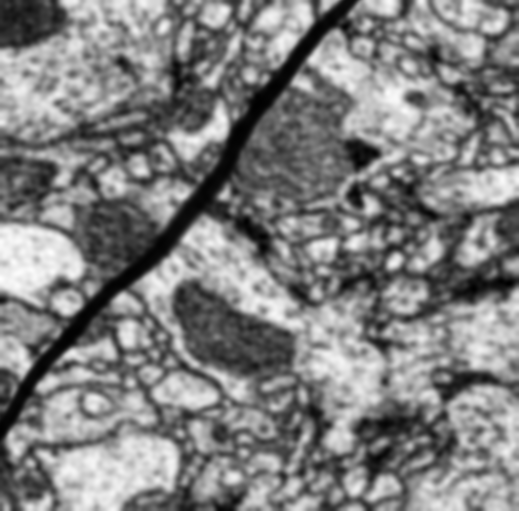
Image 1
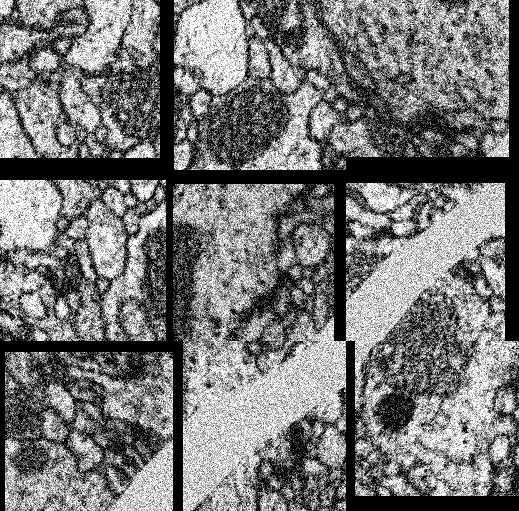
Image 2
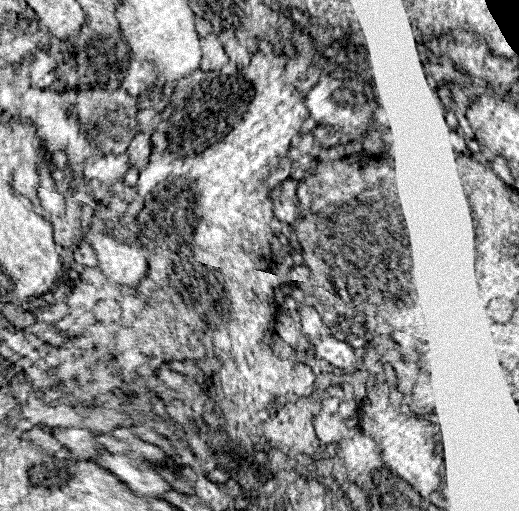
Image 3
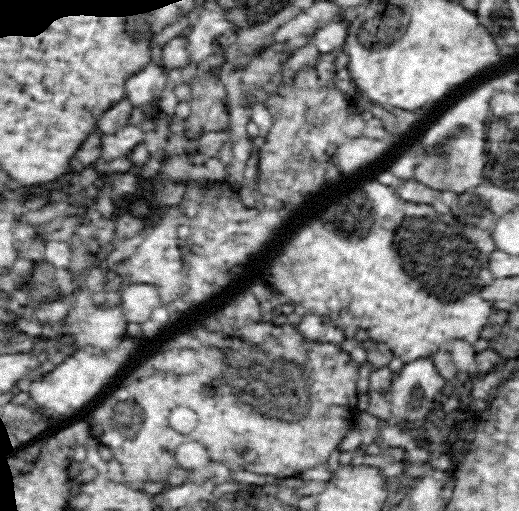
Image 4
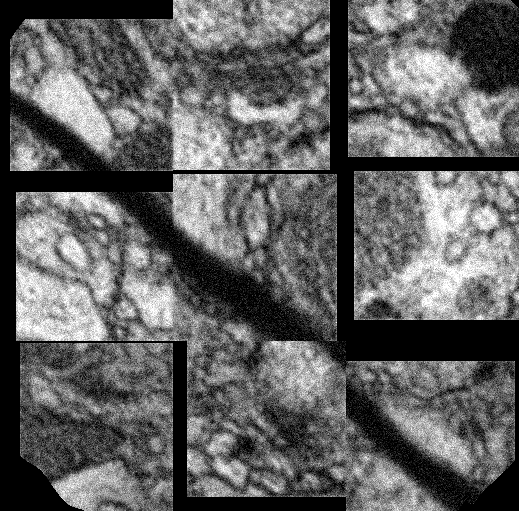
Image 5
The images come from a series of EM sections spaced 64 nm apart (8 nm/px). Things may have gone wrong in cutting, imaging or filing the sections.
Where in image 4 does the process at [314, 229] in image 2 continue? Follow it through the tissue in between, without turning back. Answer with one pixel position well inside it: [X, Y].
[313, 328]

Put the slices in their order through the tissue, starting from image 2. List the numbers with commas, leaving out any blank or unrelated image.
2, 1, 5, 3, 4

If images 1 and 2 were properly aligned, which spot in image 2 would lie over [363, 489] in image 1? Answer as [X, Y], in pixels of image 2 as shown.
[80, 431]

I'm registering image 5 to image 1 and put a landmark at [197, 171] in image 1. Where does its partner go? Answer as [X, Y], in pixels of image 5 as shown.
[237, 133]

